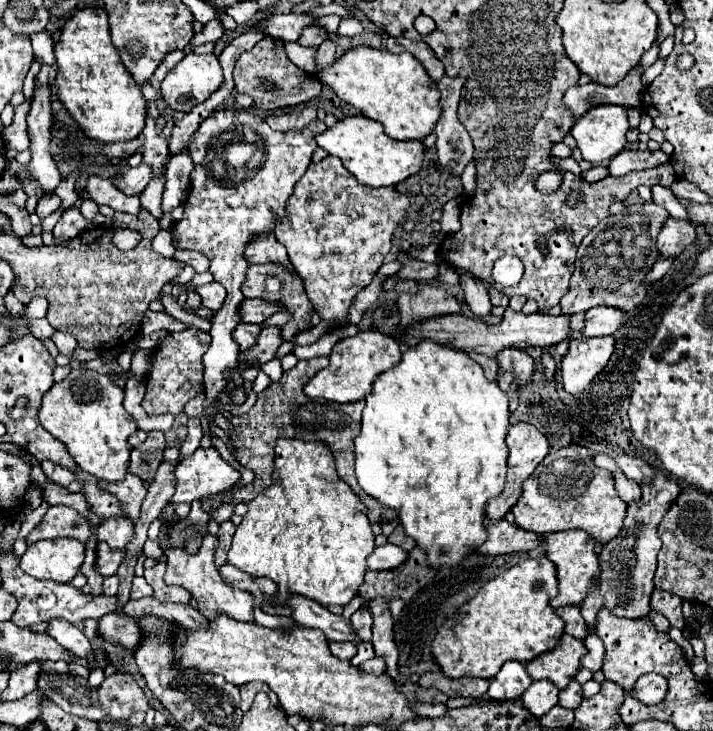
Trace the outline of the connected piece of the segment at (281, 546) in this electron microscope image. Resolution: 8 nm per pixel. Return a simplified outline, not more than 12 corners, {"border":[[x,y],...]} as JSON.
{"border":[[278,438],[228,562],[348,604],[376,548],[328,444]]}

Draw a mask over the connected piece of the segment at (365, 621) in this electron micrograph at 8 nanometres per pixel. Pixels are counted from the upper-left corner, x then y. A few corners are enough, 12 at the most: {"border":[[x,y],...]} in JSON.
{"border":[[368,608],[352,614],[354,634],[368,642],[372,638],[372,618]]}

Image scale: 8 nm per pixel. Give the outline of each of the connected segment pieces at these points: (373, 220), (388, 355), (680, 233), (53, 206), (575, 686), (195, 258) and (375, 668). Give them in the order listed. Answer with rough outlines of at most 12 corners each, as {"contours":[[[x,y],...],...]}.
{"contours":[[[310,164],[276,238],[320,320],[390,252],[408,196]],[[378,330],[340,340],[304,388],[358,402],[398,364],[400,342]],[[668,216],[658,234],[660,258],[678,256],[696,230]],[[44,194],[38,200],[36,214],[40,218],[50,216],[60,208],[56,194]],[[572,680],[560,690],[560,706],[574,710],[582,702],[582,686]],[[176,248],[175,256],[196,272],[208,272],[203,254]],[[376,656],[360,666],[360,670],[372,674],[384,674],[386,662]]]}

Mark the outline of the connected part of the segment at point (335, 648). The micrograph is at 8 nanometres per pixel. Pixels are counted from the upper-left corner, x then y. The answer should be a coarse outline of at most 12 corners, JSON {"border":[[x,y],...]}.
{"border":[[330,642],[332,654],[350,660],[356,654],[352,642]]}

